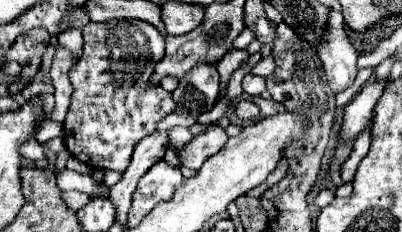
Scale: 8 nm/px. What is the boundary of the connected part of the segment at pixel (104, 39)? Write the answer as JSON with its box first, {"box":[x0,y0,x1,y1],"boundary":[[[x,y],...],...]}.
{"box":[64,20,172,172],"boundary":[[[110,20],[104,24],[90,22],[82,28],[84,34],[84,54],[80,62],[70,70],[70,82],[74,86],[68,116],[64,120],[64,144],[70,154],[88,164],[94,170],[116,170],[124,172],[132,158],[136,144],[154,132],[156,124],[172,112],[172,96],[160,86],[148,86],[154,64],[164,56],[164,36],[148,22],[142,20]]]}

